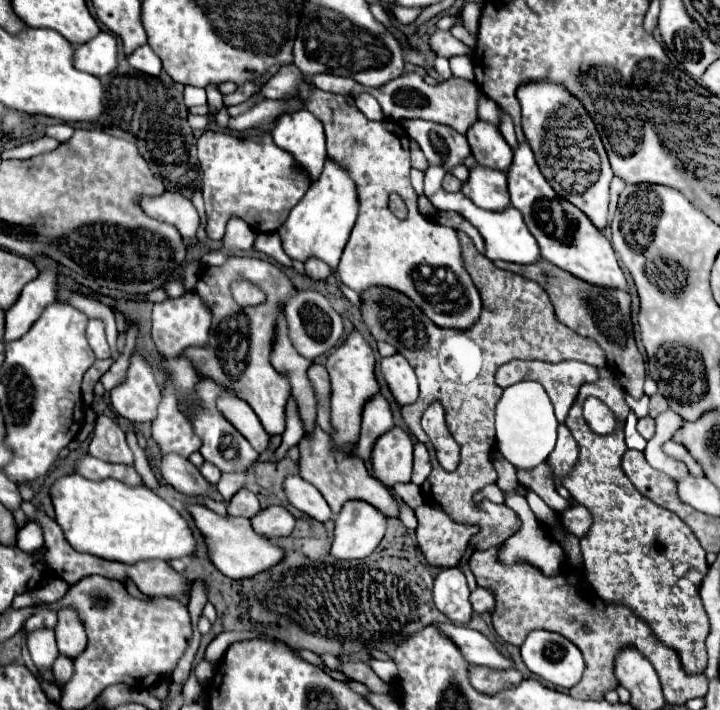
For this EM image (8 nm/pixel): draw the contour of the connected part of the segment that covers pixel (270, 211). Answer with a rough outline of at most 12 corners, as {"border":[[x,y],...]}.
{"border":[[270,134],[198,138],[206,234],[276,232],[310,186]]}

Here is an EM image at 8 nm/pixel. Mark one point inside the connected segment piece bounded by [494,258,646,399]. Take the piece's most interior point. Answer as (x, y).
(602, 314)

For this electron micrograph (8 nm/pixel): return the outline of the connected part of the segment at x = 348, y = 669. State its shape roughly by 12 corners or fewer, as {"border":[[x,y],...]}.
{"border":[[342,660],[340,672],[364,684],[370,692],[386,694],[388,684],[366,662]]}

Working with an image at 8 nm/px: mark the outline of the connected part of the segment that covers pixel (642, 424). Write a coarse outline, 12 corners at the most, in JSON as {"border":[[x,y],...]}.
{"border":[[650,416],[638,420],[638,434],[644,440],[654,436],[654,420]]}

